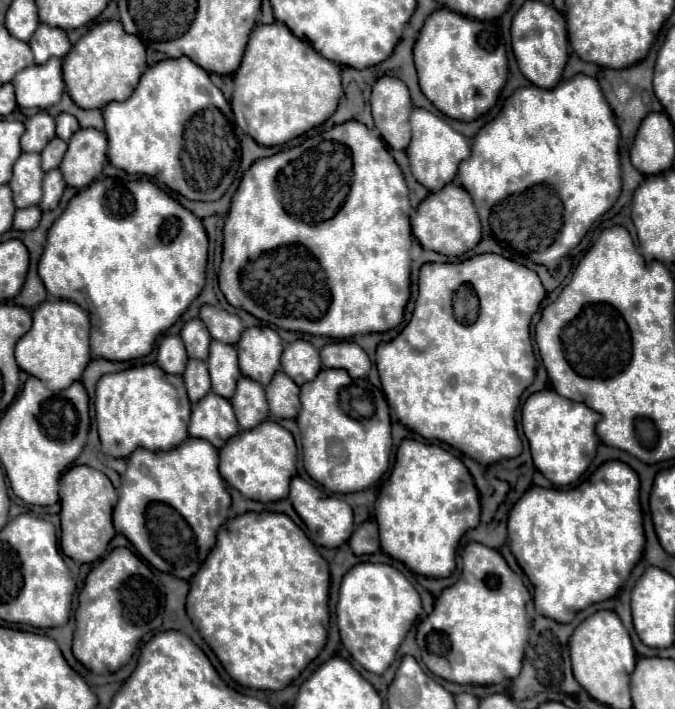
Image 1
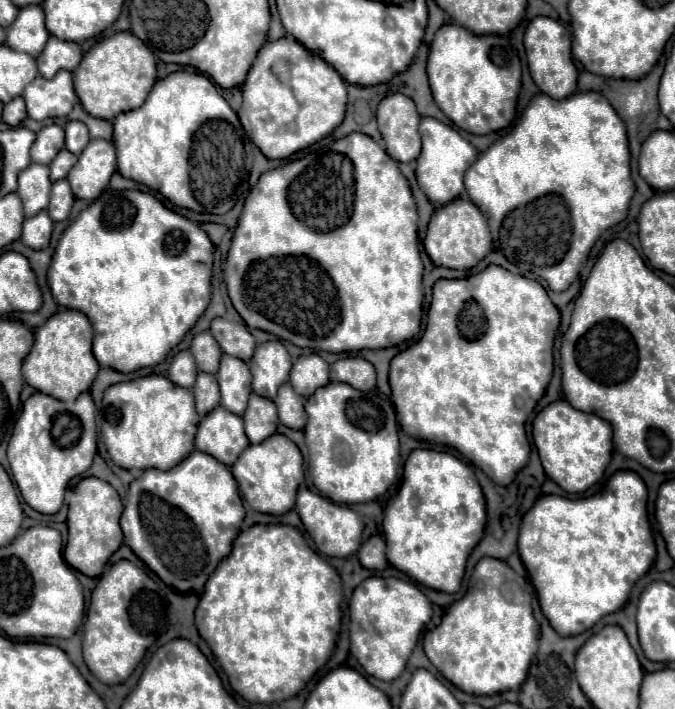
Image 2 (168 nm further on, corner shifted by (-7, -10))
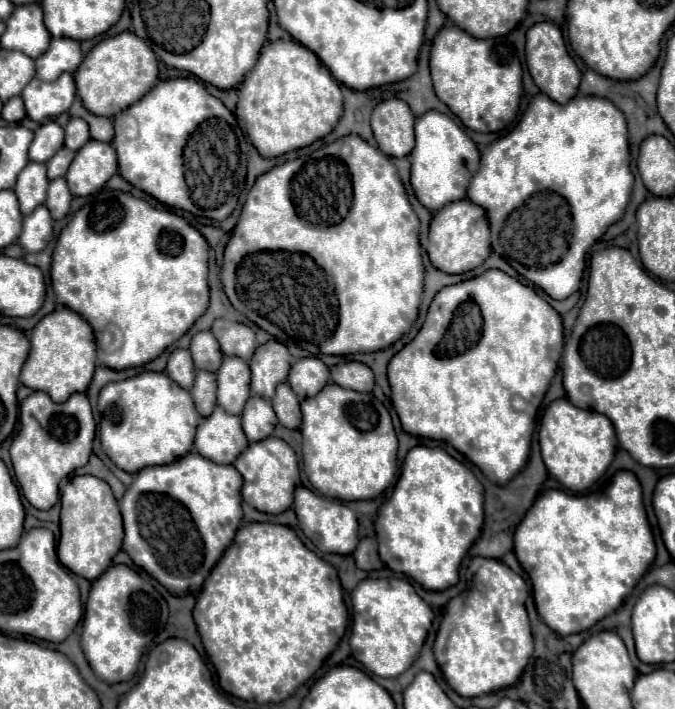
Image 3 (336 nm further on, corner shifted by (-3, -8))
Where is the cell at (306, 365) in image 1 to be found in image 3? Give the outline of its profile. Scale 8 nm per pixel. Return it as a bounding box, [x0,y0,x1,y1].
[288,357,330,399]

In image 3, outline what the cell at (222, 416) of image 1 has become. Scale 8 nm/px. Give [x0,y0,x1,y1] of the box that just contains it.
[194,405,248,465]

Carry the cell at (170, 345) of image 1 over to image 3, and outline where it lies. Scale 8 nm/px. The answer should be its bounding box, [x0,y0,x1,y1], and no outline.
[166,349,196,389]

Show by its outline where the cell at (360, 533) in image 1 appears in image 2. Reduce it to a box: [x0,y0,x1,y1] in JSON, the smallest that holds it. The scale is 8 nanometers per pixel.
[358,535,388,569]

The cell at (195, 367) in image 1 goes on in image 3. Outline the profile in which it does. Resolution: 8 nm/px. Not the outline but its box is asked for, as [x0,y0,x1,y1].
[190,371,216,417]

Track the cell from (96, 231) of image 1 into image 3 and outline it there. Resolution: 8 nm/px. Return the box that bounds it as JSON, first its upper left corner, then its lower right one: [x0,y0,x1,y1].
[52,189,210,371]

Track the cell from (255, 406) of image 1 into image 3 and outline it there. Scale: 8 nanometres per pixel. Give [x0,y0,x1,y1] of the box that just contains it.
[242,395,276,443]

